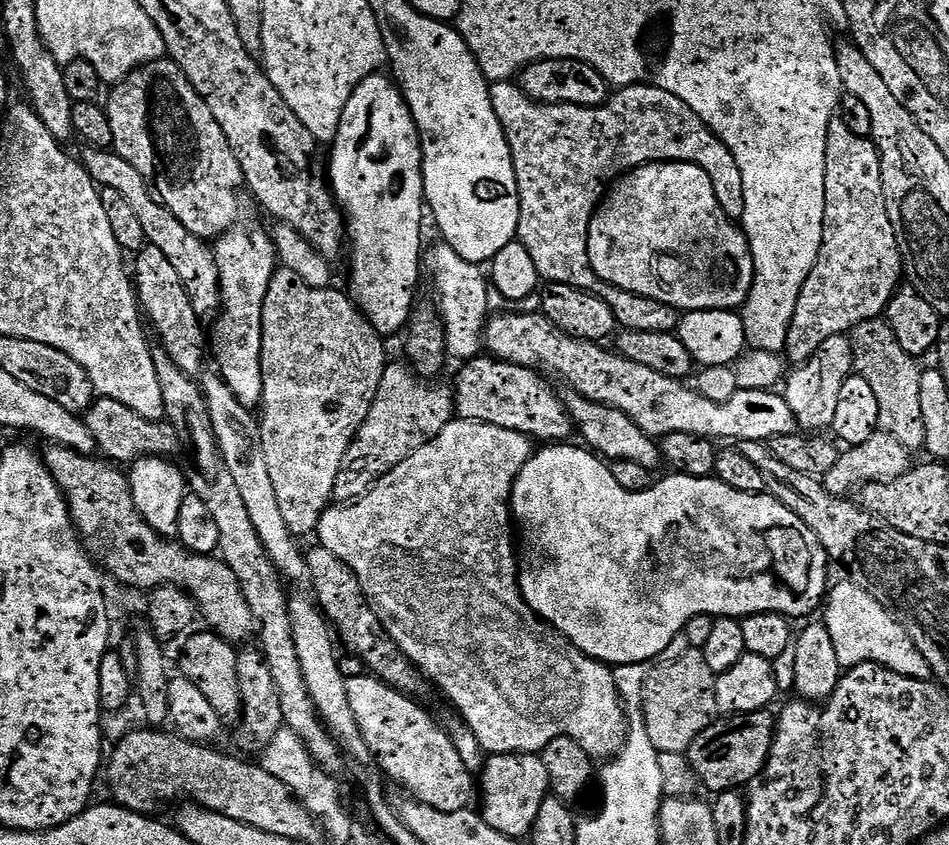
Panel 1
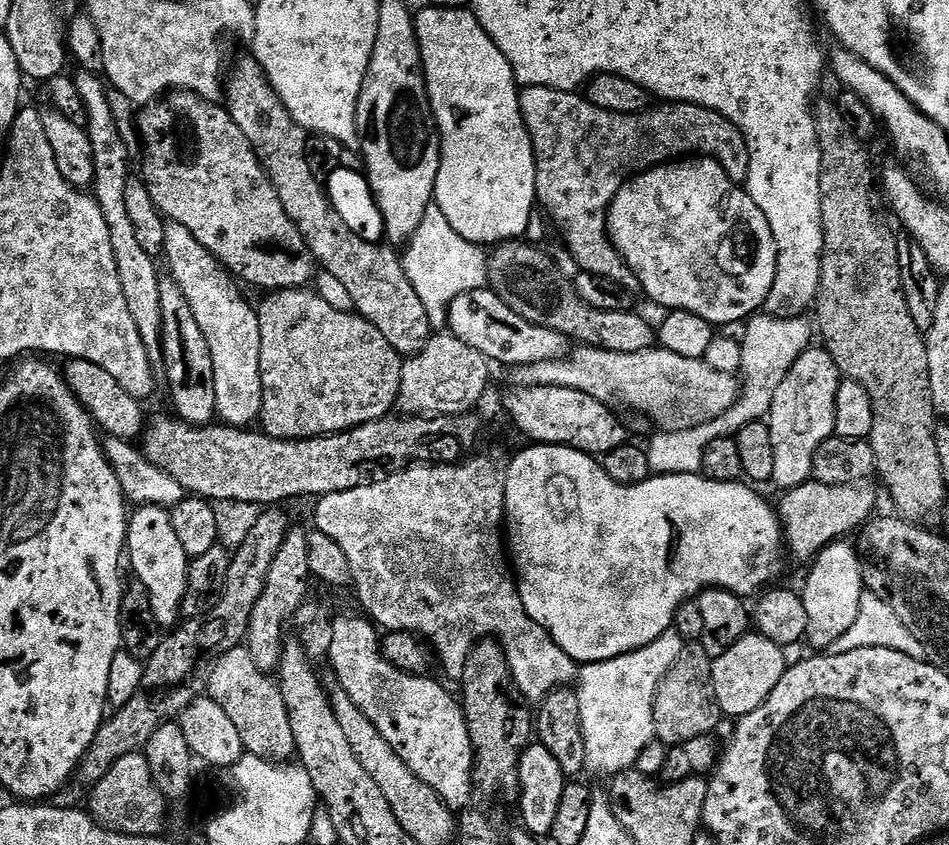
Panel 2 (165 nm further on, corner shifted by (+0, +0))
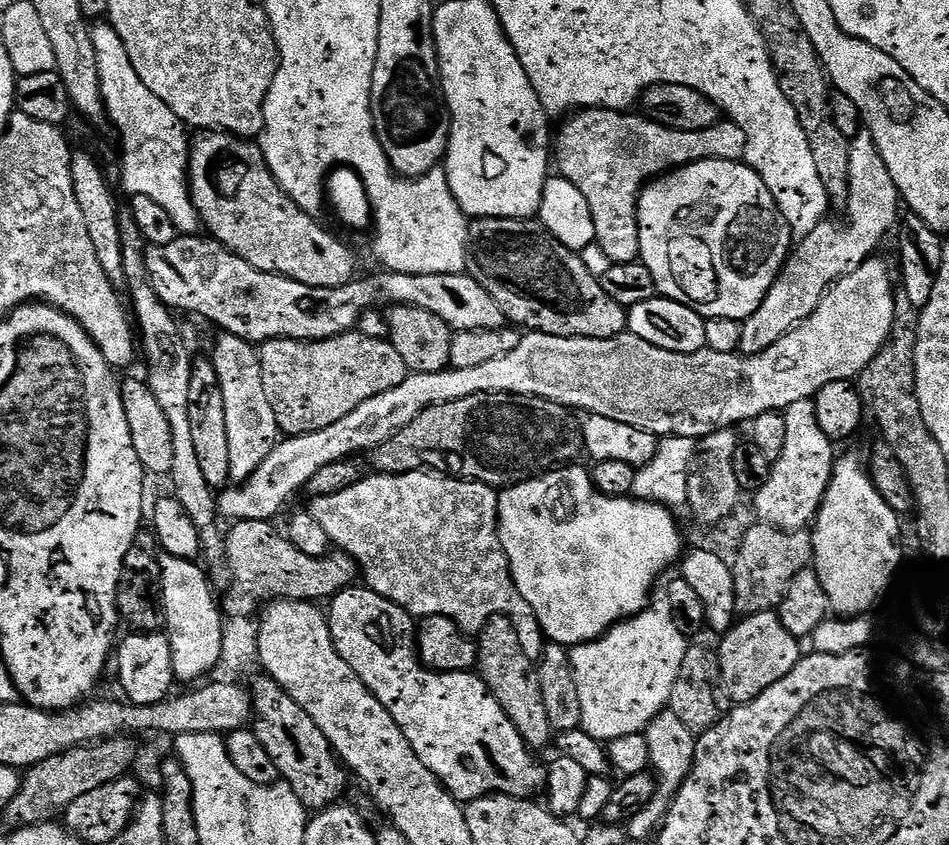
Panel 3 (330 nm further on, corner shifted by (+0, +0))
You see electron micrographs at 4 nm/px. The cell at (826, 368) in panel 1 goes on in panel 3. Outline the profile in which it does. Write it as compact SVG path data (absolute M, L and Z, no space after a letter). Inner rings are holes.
M812 400L794 402L783 409L782 415L786 432L782 454L776 457L763 484L755 489L755 519L781 530L800 530L815 517L820 499L832 478L834 444L822 434L822 426L818 426Z

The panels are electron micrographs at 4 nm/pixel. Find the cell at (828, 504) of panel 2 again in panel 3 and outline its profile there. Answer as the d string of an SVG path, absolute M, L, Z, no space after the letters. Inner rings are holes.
M752 522L740 540L736 560L731 561L734 602L741 617L771 612L779 605L788 583L812 564L812 537L804 530L781 530L772 524Z

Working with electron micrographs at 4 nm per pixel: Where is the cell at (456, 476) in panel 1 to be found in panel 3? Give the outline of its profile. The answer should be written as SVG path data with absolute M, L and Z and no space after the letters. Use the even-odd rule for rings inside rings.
M421 470L419 472L403 472L400 476L368 474L354 486L350 486L338 494L315 497L311 503L310 511L314 519L322 526L322 530L326 530L326 534L332 540L333 545L339 551L345 552L356 563L363 583L374 594L382 594L382 598L402 606L414 618L426 616L450 618L463 632L469 634L479 634L489 616L508 616L512 619L512 625L516 627L518 642L522 646L522 654L526 654L528 660L535 662L544 653L546 643L544 631L540 629L540 623L534 614L534 610L530 610L530 602L526 602L526 598L522 598L522 594L518 594L518 586L514 582L512 572L508 568L508 559L500 545L500 529L498 527L500 523L500 497L497 489L491 488L488 484L478 484L474 480L461 480L447 474L437 474L432 470Z

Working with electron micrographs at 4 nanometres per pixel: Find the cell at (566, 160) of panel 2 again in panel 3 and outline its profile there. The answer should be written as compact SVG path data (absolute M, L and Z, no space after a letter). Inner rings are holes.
M582 108L573 111L565 119L569 120L561 126L560 133L557 136L555 133L554 136L555 171L572 182L586 198L594 224L595 244L600 247L602 254L606 254L608 261L614 264L640 260L636 202L644 191L645 184L655 177L699 160L743 161L746 150L746 134L742 134L742 126L727 118L722 118L714 126L706 126L706 130L674 130L670 126L649 120L643 114L628 115L632 114L615 108Z

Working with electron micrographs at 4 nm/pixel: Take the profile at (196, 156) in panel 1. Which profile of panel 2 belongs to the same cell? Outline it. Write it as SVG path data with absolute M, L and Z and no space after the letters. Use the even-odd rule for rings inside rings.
M173 90L152 104L143 105L141 112L144 112L140 116L140 136L144 139L142 179L147 184L154 202L163 216L171 223L186 226L186 230L190 230L190 234L194 234L194 238L198 238L198 242L202 242L202 246L206 246L206 250L210 250L210 254L214 254L214 258L220 261L237 281L245 280L246 283L253 284L256 288L264 288L263 290L302 288L311 285L318 271L318 265L312 259L312 251L306 246L298 226L294 226L294 222L290 222L290 218L282 206L282 198L278 198L278 190L274 190L274 186L270 182L268 171L261 166L259 158L256 157L256 151L250 146L246 134L242 134L242 130L238 130L238 122L234 122L227 107L215 100L204 100L193 92Z

